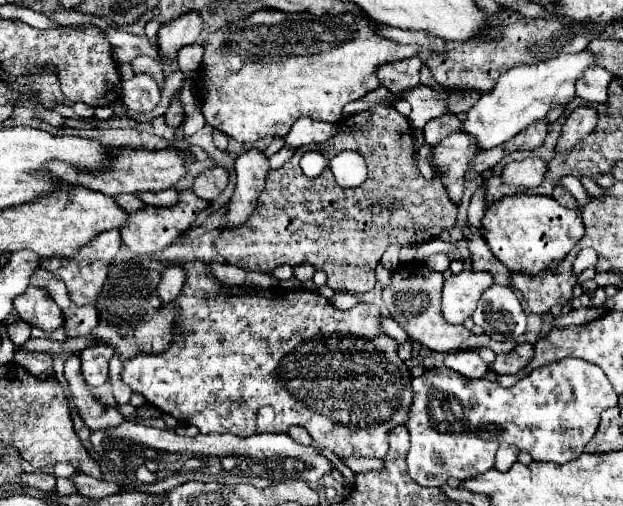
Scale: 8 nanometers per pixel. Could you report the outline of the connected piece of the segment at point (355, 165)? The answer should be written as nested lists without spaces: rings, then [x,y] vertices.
[[[340,151],[330,159],[328,167],[332,169],[336,183],[346,189],[358,187],[366,181],[366,163],[356,151]]]

